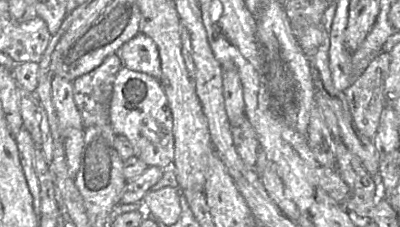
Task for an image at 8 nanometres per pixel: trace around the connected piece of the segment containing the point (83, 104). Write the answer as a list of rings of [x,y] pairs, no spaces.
[[[112,54],[97,68],[72,82],[74,102],[84,128],[109,125],[114,82],[122,68],[120,57]]]

